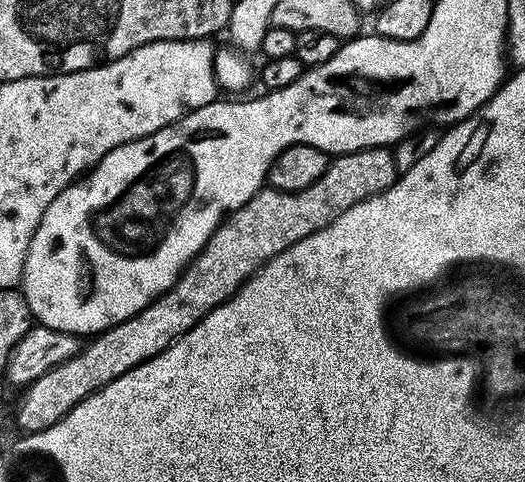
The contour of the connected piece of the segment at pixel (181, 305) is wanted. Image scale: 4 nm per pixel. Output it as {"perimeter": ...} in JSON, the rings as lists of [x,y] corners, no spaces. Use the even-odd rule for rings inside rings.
{"perimeter":[[[373,146],[367,150],[357,150],[351,154],[339,154],[329,163],[327,170],[310,187],[300,191],[282,191],[273,188],[263,188],[248,200],[239,210],[227,217],[226,221],[214,231],[210,241],[206,243],[206,249],[182,271],[182,277],[174,283],[171,290],[155,298],[143,308],[139,314],[134,314],[128,320],[113,326],[111,330],[103,330],[101,334],[95,334],[83,345],[72,360],[64,360],[64,364],[56,364],[44,376],[25,387],[22,399],[18,402],[18,426],[26,434],[39,434],[41,430],[52,428],[66,415],[69,410],[76,408],[80,400],[84,400],[92,392],[112,384],[124,372],[136,368],[136,364],[144,364],[152,356],[164,352],[174,341],[187,334],[208,312],[215,310],[246,283],[251,276],[257,274],[267,262],[271,262],[277,254],[282,254],[288,248],[292,248],[300,240],[320,232],[326,226],[332,225],[341,214],[348,212],[356,204],[360,204],[365,198],[376,196],[384,192],[390,185],[398,181],[400,171],[396,168],[396,160],[389,149],[381,146]]]}

